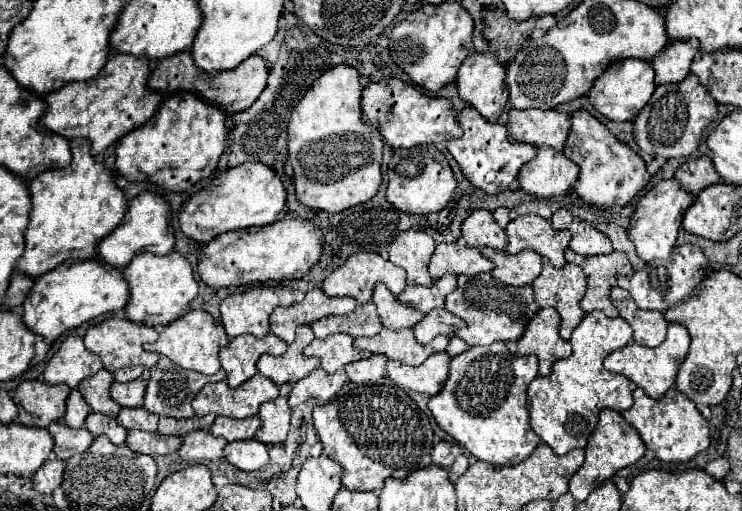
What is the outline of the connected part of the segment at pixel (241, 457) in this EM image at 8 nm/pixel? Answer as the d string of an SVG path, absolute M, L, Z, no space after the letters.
M236 440L224 446L224 458L240 470L258 470L268 464L268 448L258 440Z

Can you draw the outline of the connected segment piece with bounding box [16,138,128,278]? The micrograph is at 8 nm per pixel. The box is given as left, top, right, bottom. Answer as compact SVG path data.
M86 138L70 140L72 164L68 168L44 170L30 182L32 210L26 230L26 250L16 268L32 278L56 268L70 260L80 262L96 254L100 240L110 234L124 218L128 200L114 182L114 172L100 164L90 154L90 142Z

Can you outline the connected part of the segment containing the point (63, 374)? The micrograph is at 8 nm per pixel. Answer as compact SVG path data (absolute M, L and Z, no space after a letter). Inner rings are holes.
M68 336L58 352L48 360L42 378L48 384L64 382L70 388L76 388L84 378L96 374L100 368L100 356L88 352L80 336Z

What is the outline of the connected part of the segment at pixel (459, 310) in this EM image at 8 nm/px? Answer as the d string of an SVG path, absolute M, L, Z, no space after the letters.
M490 272L476 274L476 276L458 276L458 286L448 294L446 304L444 304L454 316L462 318L466 326L456 330L454 336L462 338L468 346L490 346L496 340L508 342L508 340L518 340L524 332L526 322L534 316L538 310L538 304L532 296L532 286L504 286L492 278Z

